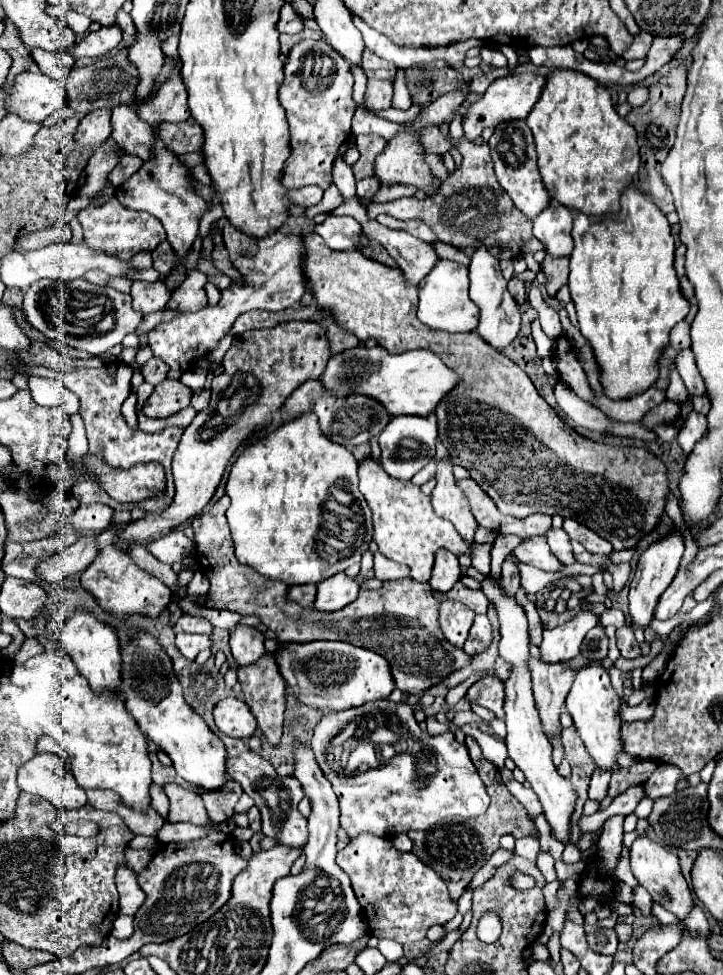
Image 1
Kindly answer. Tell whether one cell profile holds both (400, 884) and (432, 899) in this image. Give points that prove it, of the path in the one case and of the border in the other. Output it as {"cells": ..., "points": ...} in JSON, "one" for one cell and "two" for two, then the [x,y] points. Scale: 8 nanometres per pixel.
{"cells":"one","points":[[433,892]]}

